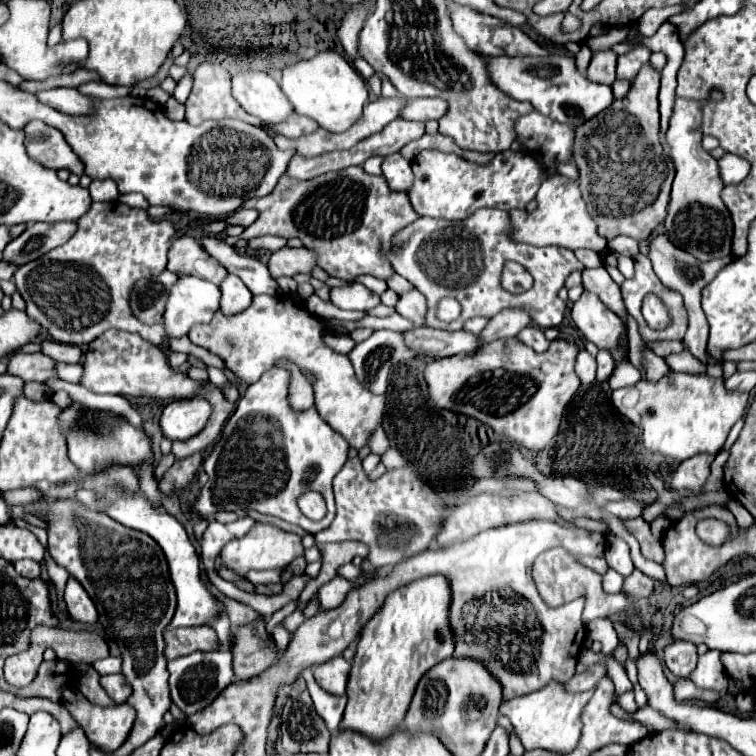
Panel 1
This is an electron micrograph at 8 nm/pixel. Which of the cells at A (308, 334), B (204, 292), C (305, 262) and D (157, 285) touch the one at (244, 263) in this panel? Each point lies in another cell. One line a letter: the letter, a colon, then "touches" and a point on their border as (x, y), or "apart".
A: touches (267, 294)
B: apart
C: touches (270, 272)
D: apart

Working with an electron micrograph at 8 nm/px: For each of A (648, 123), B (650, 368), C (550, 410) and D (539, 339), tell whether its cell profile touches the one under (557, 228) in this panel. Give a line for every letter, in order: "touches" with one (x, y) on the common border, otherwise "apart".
A: touches (590, 212)
B: apart
C: apart
D: apart

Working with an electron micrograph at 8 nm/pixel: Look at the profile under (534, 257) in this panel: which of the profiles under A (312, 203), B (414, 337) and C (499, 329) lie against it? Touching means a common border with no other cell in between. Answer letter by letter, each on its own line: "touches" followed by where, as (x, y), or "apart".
A: touches (391, 244)
B: touches (441, 329)
C: touches (516, 306)

